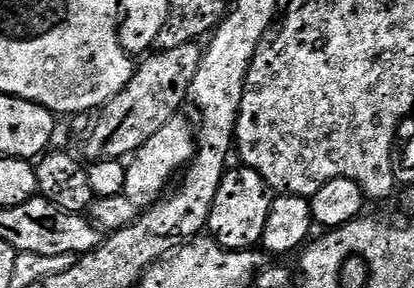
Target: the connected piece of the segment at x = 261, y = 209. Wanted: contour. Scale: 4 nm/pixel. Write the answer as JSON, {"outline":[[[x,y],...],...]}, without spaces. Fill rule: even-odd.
{"outline":[[[242,164],[236,167],[236,170],[228,169],[224,173],[217,188],[217,196],[209,212],[207,230],[217,245],[224,246],[226,250],[250,250],[262,243],[273,191],[270,184],[255,170]]]}

